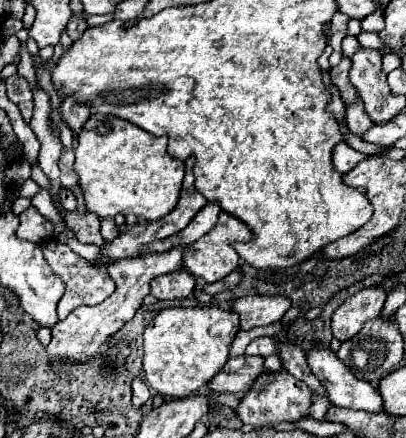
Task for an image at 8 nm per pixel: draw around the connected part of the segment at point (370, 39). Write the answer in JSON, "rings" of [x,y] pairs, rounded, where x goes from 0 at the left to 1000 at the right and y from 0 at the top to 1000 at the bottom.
{"rings":[[[889,73],[879,87],[889,105],[897,110],[926,114],[941,114],[941,110],[946,110],[946,100],[929,75]]]}

